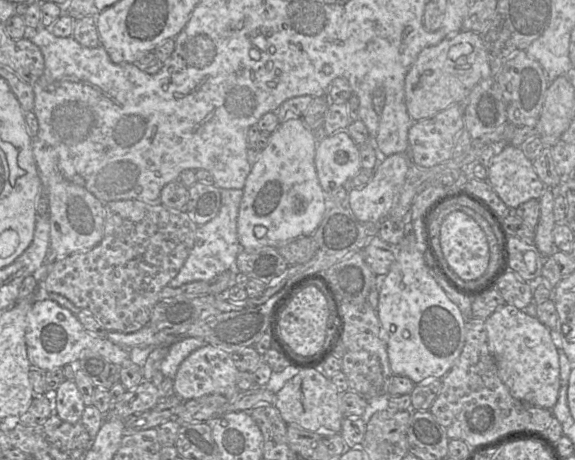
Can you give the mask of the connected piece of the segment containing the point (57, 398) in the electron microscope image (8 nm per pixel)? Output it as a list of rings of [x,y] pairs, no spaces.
[[[65,380],[51,397],[54,400],[54,412],[62,420],[73,424],[81,421],[86,406],[73,380]]]

